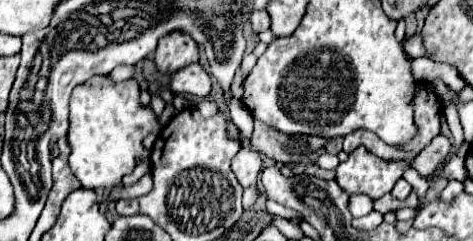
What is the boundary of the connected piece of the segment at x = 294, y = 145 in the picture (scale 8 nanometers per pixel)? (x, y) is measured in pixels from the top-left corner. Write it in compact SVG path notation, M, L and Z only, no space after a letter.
M254 118L254 132L250 136L250 144L254 150L266 154L274 162L294 164L302 160L302 156L322 150L328 140L320 136L288 136Z

